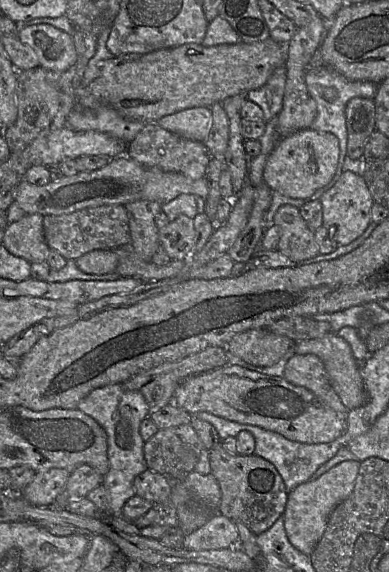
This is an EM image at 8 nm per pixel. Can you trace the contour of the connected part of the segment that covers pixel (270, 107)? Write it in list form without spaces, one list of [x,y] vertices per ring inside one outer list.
[[[285,66],[278,67],[269,77],[265,85],[258,89],[250,90],[246,93],[246,98],[257,105],[263,111],[263,120],[269,121],[276,117],[283,106],[284,89],[286,84],[286,68]]]

